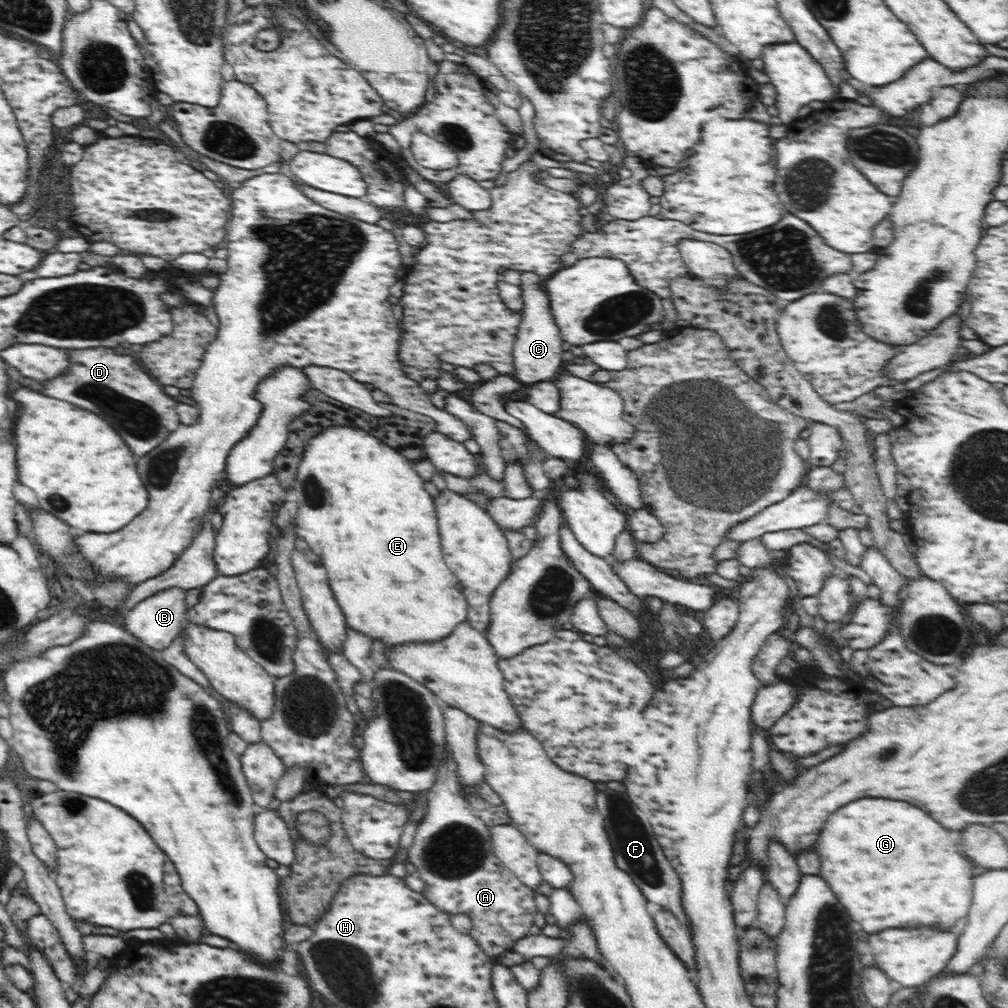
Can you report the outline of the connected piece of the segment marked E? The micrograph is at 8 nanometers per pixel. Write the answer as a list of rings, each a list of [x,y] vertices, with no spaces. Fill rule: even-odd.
[[[330,426],[322,434],[317,434],[310,442],[305,444],[302,460],[297,468],[294,482],[291,484],[288,500],[295,501],[298,512],[295,515],[296,533],[302,537],[309,548],[318,555],[319,560],[327,570],[327,577],[332,593],[340,605],[340,610],[346,617],[347,626],[364,634],[371,642],[380,640],[389,650],[396,645],[410,644],[410,642],[440,642],[442,638],[450,636],[454,628],[467,619],[468,602],[463,591],[458,590],[458,579],[446,566],[442,555],[437,516],[433,498],[424,489],[424,481],[414,470],[414,463],[403,457],[400,452],[386,444],[382,444],[378,438],[372,438],[372,434],[352,428],[352,426]]]

